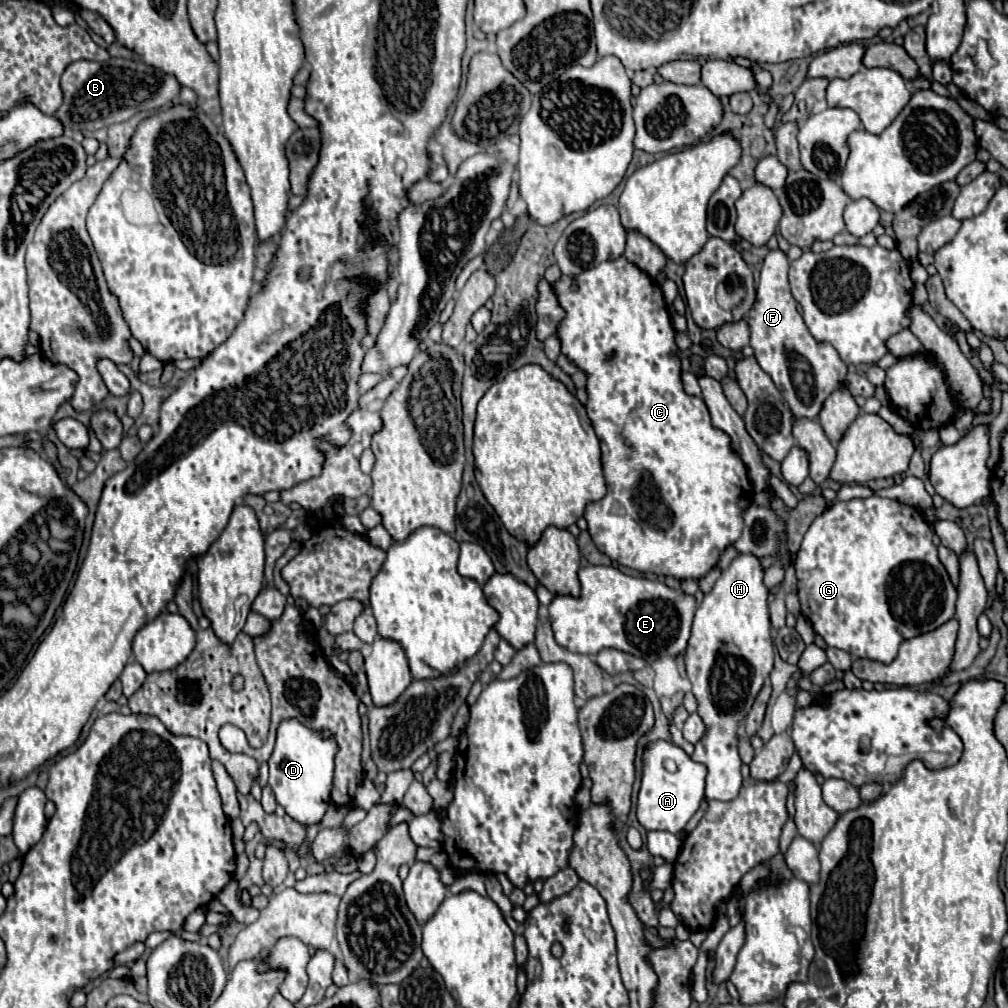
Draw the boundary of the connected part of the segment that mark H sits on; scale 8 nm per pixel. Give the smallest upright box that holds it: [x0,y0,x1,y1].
[684,555,774,801]

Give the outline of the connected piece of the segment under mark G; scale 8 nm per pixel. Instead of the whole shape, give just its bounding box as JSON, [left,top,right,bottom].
[796,495,956,663]

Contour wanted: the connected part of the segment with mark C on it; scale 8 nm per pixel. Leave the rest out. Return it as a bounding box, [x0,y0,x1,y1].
[554,257,754,581]

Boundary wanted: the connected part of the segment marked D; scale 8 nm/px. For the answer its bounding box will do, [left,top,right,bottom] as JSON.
[268,717,338,827]

